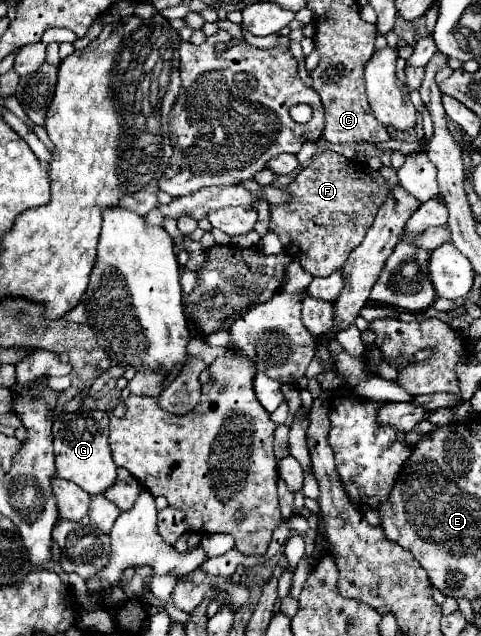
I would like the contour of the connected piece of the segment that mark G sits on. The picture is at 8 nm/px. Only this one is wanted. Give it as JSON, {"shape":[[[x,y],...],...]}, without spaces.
{"shape":[[[79,408],[61,418],[55,436],[55,466],[59,478],[75,482],[87,494],[103,494],[117,482],[117,466],[109,448],[109,416],[103,410]]]}

